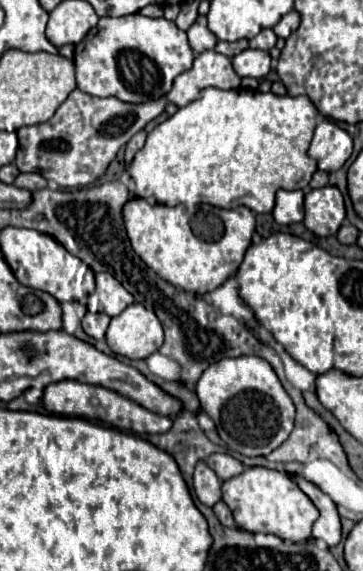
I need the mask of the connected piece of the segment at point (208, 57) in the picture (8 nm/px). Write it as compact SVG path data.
M204 51L194 59L194 67L184 71L174 79L174 87L168 93L168 101L178 107L188 105L200 97L200 91L206 87L218 89L238 89L240 77L232 69L232 63L226 55L216 51Z

